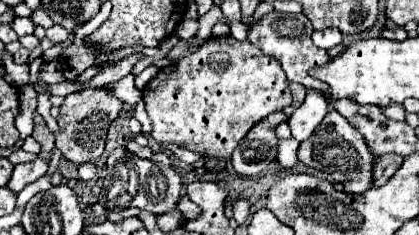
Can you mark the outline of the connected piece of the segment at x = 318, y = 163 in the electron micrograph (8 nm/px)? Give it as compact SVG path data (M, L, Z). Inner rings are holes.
M331 110L323 118L323 124L331 126L337 136L325 136L325 132L323 132L323 134L317 134L317 140L315 140L315 136L311 136L311 138L307 138L307 142L301 142L301 146L297 150L299 162L303 162L305 166L311 166L315 170L331 174L333 180L339 180L345 184L345 192L351 192L351 194L365 192L371 186L371 170L375 164L365 140L361 138L361 134L357 134L357 130L353 130L353 126L349 126L349 122L337 110Z

